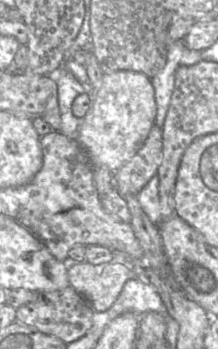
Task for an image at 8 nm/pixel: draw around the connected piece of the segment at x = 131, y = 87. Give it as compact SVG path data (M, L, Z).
M116 71L103 74L101 87L92 91L91 106L81 120L77 141L94 166L105 166L115 172L127 163L141 148L156 120L156 102L151 79L143 73Z

